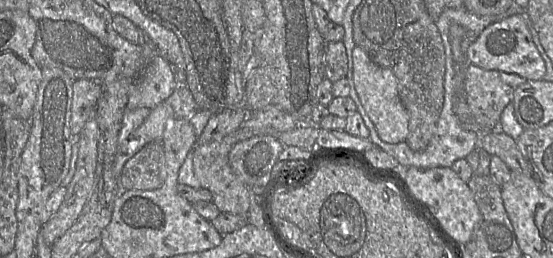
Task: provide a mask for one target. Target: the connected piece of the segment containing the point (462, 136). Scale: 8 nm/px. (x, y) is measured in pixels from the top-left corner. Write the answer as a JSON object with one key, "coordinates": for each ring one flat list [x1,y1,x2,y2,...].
{"coordinates":[[455,64,455,71,450,72,450,69,445,70,445,83,444,83,444,104,440,113,439,119,436,124,436,129,431,138,428,146,424,151,416,152,413,151,406,142,400,142,398,144,389,144,380,139,376,128,364,110,354,85,350,86,349,96,356,105,356,110,361,115,366,127,369,130,369,140,378,148,382,149,399,162,399,167,409,168,417,167,421,169,435,168,435,167,452,167,453,163,458,159,466,158,476,147,479,145,479,134,473,131,467,131,462,129,462,126,453,111,455,103,455,94,463,93,463,82,465,75,466,66,458,66]]}

